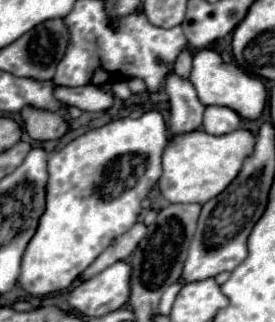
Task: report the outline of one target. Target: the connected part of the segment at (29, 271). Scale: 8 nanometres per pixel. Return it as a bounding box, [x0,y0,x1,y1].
[19,111,167,295]

